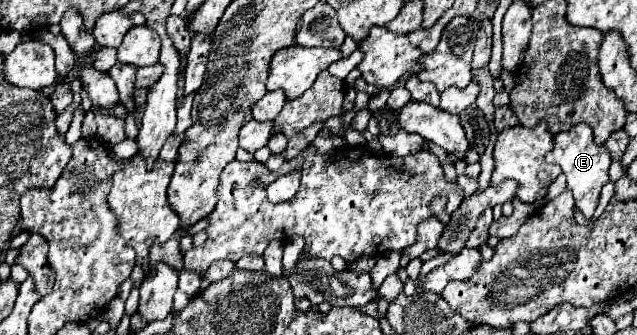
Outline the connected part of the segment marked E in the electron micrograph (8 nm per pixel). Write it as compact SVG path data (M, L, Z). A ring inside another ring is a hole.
M580 123L580 125L574 125L570 131L562 131L562 133L554 135L554 149L546 155L546 161L562 167L562 173L568 177L568 189L574 193L576 207L584 213L586 219L590 219L598 207L602 187L610 181L608 149L604 145L596 145L592 129L586 123Z

